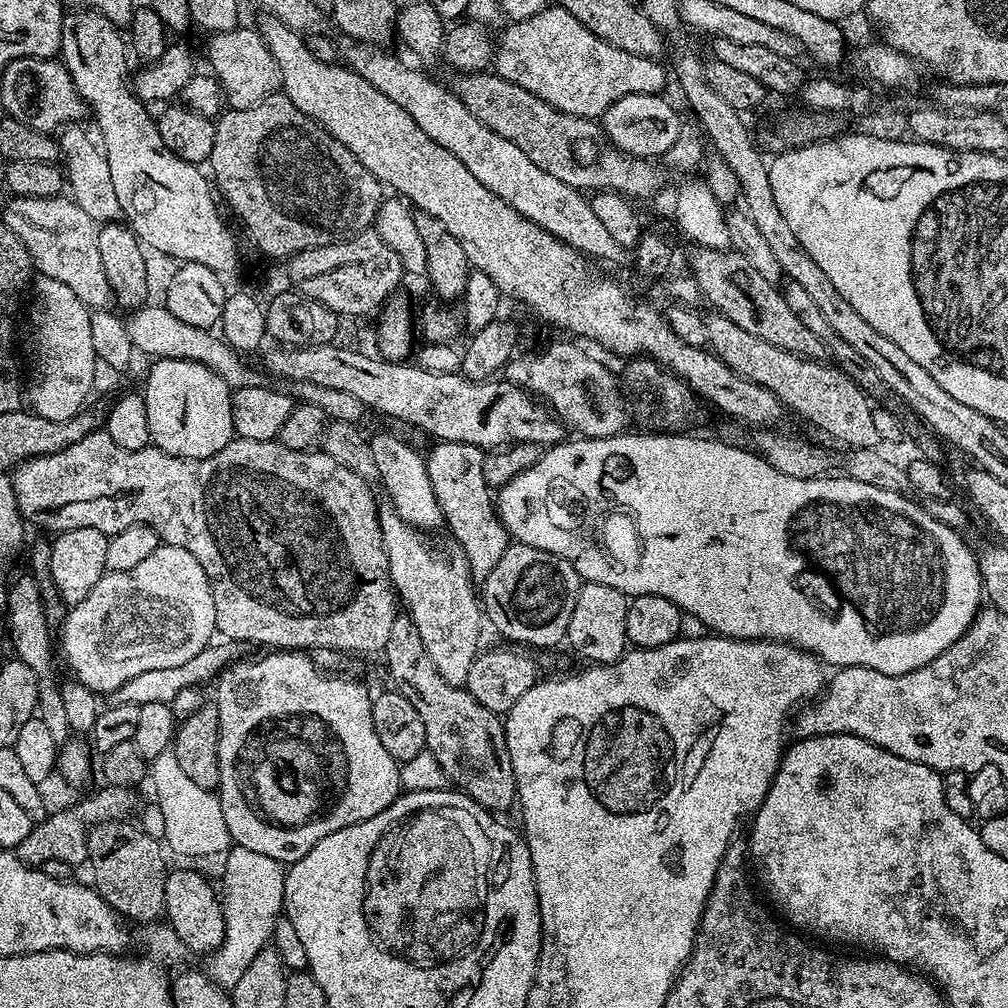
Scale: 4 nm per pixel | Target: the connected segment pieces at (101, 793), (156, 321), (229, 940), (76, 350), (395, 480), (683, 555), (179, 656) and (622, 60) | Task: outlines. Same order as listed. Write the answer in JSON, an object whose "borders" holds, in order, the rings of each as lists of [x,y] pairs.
{"borders":[[[[100,786],[93,796],[88,796],[61,812],[53,811],[46,819],[33,823],[30,834],[26,834],[26,838],[16,844],[16,857],[29,866],[43,866],[51,859],[73,866],[79,866],[80,863],[83,865],[88,858],[88,833],[98,824],[109,824],[112,820],[131,817],[131,812],[136,808],[136,794],[131,788]]],[[[155,302],[135,309],[129,316],[132,317],[127,317],[127,330],[133,349],[137,353],[145,352],[146,355],[152,356],[151,358],[162,360],[189,360],[190,362],[198,362],[202,366],[214,370],[220,378],[228,383],[229,388],[233,390],[237,388],[261,387],[261,369],[259,367],[257,367],[258,369],[251,368],[244,361],[247,359],[241,353],[234,351],[225,342],[223,336],[217,334],[215,331],[199,328],[198,326],[190,326],[186,322],[174,318],[174,314],[170,314],[167,306],[160,305],[159,308]]],[[[233,846],[228,849],[224,860],[224,892],[222,888],[222,903],[224,905],[224,921],[226,934],[222,946],[211,953],[212,960],[206,965],[206,971],[217,984],[231,986],[242,978],[242,970],[254,962],[254,956],[269,943],[276,921],[281,919],[284,910],[284,874],[285,865],[274,858],[266,858],[266,854],[258,854],[254,850],[246,850],[246,846]]],[[[40,276],[35,281],[36,305],[32,308],[32,336],[36,339],[36,368],[40,373],[36,376],[36,385],[32,388],[31,411],[42,418],[50,418],[54,422],[62,422],[66,418],[74,418],[85,411],[84,403],[92,392],[92,383],[96,380],[98,359],[91,338],[91,311],[88,305],[70,290],[70,286],[58,282],[49,276]]],[[[380,432],[376,437],[372,436],[370,443],[378,480],[384,483],[385,492],[392,496],[390,503],[402,519],[423,530],[441,527],[444,524],[444,515],[438,506],[438,498],[434,498],[434,486],[430,486],[427,459],[423,455],[419,456],[406,441],[399,440],[388,432]]],[[[655,430],[632,431],[597,440],[568,438],[553,444],[530,470],[522,470],[522,474],[499,488],[494,503],[509,537],[570,562],[581,581],[614,586],[614,590],[623,592],[629,598],[646,594],[661,596],[674,602],[681,613],[689,612],[702,618],[704,625],[713,633],[729,636],[732,640],[779,640],[782,644],[792,644],[804,652],[811,652],[825,665],[836,664],[832,666],[837,669],[869,668],[891,676],[918,670],[926,666],[926,662],[934,662],[942,650],[954,646],[954,642],[966,634],[972,619],[980,611],[982,585],[977,553],[968,549],[959,531],[932,518],[923,503],[917,502],[911,495],[882,490],[882,486],[858,482],[843,474],[825,474],[812,480],[790,478],[790,474],[774,470],[774,466],[770,466],[770,462],[755,451],[747,452],[744,448],[735,448],[720,440],[703,440],[700,436]]],[[[161,543],[159,548],[153,550],[146,558],[142,558],[142,562],[138,562],[138,566],[134,566],[131,570],[105,572],[104,577],[98,582],[98,586],[94,586],[94,590],[90,590],[90,594],[86,594],[86,598],[82,602],[73,604],[67,609],[62,627],[64,627],[62,636],[64,660],[68,663],[68,668],[72,671],[71,675],[74,679],[91,692],[115,694],[126,682],[130,682],[130,678],[138,678],[138,674],[146,674],[146,670],[162,670],[170,666],[182,666],[186,662],[190,662],[190,658],[194,658],[194,654],[198,654],[202,649],[208,647],[216,632],[216,607],[214,606],[210,578],[206,574],[206,570],[202,570],[198,558],[194,558],[194,554],[190,554],[190,550],[182,550],[178,546]]],[[[549,6],[534,18],[507,26],[494,48],[495,75],[522,86],[522,90],[530,90],[530,94],[560,112],[600,118],[609,106],[627,95],[665,91],[664,68],[659,59],[626,54],[626,50],[610,46],[598,34],[586,30],[565,8]]]]}

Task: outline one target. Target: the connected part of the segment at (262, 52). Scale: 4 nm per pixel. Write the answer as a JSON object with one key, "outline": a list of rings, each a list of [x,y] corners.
{"outline":[[[255,27],[226,28],[217,31],[208,44],[208,64],[223,92],[228,108],[249,108],[273,95],[280,88],[280,71]]]}

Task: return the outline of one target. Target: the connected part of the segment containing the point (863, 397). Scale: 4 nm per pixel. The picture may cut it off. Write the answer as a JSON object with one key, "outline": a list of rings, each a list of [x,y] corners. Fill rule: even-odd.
{"outline":[[[709,315],[707,322],[710,351],[719,360],[726,362],[726,366],[730,366],[734,374],[770,390],[770,394],[779,398],[785,409],[792,411],[793,408],[806,423],[813,424],[830,439],[848,444],[849,449],[876,448],[881,443],[878,430],[874,430],[874,404],[873,401],[868,401],[871,400],[869,393],[855,384],[841,368],[827,368],[827,363],[808,360],[790,350],[770,346],[770,342],[742,330],[742,326],[736,326],[725,316]]]}

